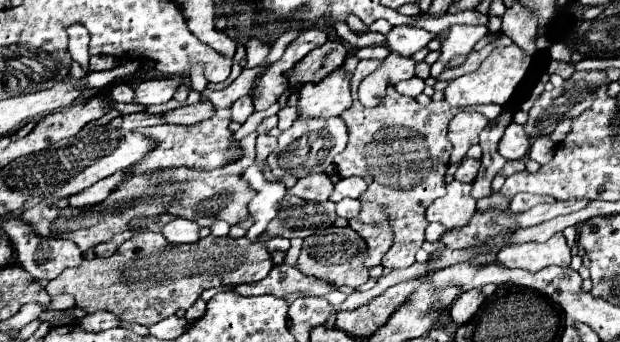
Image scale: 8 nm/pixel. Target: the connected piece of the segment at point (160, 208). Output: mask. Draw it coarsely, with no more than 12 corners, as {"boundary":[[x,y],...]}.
{"boundary":[[243,157],[216,170],[130,178],[84,208],[34,206],[22,218],[40,236],[82,252],[170,214],[212,226],[248,218],[254,190]]}

